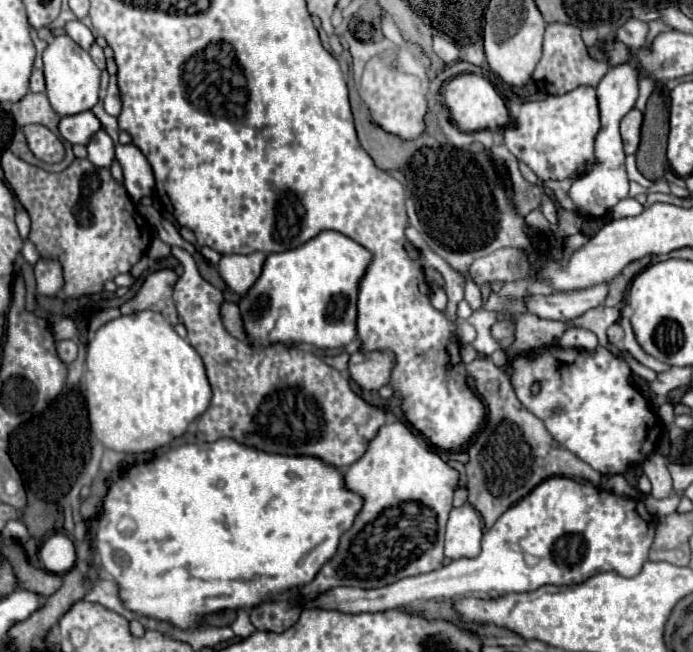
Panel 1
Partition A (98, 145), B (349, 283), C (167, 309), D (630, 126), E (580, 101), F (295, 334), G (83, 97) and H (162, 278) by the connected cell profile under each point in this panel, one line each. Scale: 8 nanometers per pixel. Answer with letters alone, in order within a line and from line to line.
A
B F
C H
D
E
G

